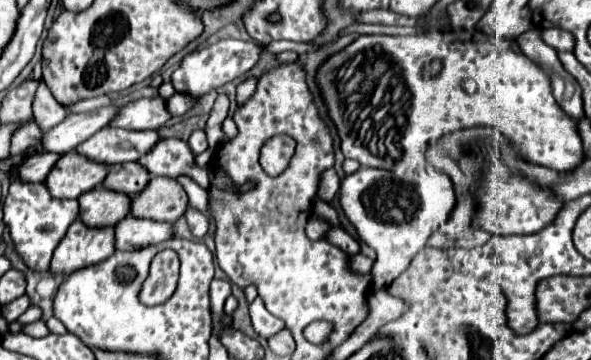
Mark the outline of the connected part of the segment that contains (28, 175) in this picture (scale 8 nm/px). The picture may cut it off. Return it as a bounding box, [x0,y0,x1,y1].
[19,151,61,183]

